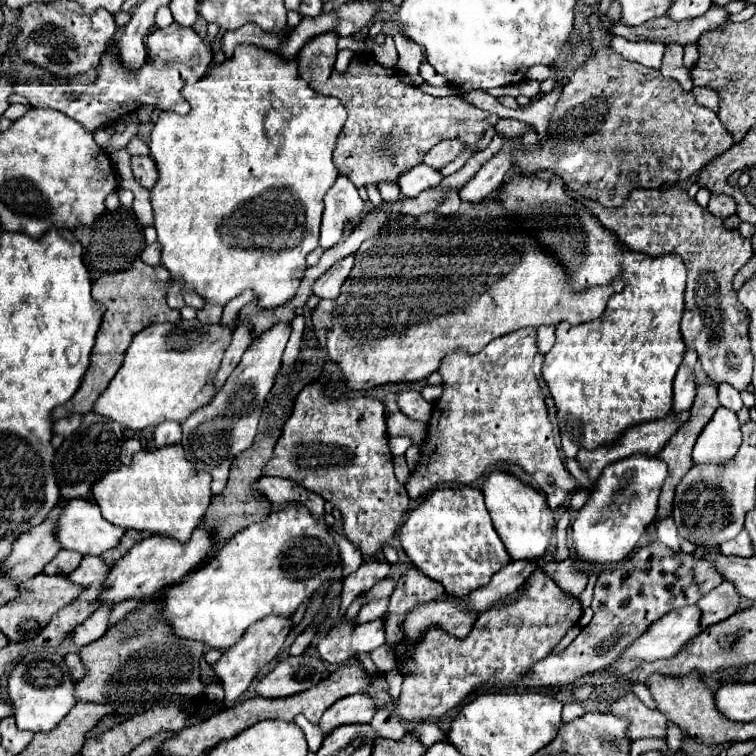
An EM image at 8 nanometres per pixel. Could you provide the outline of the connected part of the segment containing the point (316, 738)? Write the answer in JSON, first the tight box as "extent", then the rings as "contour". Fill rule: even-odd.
{"extent":[294,715,324,753],"contour":[[[298,715],[296,719],[294,719],[294,723],[302,729],[302,733],[306,735],[306,741],[308,741],[308,749],[312,751],[312,753],[316,753],[318,749],[320,749],[320,745],[322,745],[322,741],[324,741],[324,735],[320,733],[320,729],[318,729],[318,725],[314,725],[314,723],[310,723],[304,715]]]}

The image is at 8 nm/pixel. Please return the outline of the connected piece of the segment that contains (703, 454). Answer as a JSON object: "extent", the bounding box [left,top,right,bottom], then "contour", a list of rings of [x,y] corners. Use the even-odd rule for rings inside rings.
{"extent":[694,407,742,463],"contour":[[[718,407],[694,445],[694,463],[722,463],[736,455],[742,441],[736,413]]]}

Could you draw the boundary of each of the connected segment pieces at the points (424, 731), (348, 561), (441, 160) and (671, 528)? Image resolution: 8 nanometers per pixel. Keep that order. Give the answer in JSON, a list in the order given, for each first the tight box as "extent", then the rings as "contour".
[{"extent":[410,723,446,747],"contour":[[[420,723],[420,725],[418,725],[416,729],[412,729],[410,733],[412,733],[416,739],[420,739],[420,743],[422,743],[424,747],[430,747],[432,743],[446,739],[444,733],[440,731],[440,727],[438,727],[436,723]]]},{"extent":[334,533,362,577],"contour":[[[334,533],[336,541],[340,543],[340,555],[342,555],[342,577],[348,577],[352,571],[356,571],[360,565],[362,565],[362,555],[358,551],[358,547],[354,547],[344,535],[338,535]]]},{"extent":[424,141,464,171],"contour":[[[440,141],[424,155],[424,165],[430,165],[432,169],[440,171],[446,163],[454,161],[454,157],[464,149],[464,143],[460,141]]]},{"extent":[658,519,680,551],"contour":[[[664,519],[658,523],[658,541],[666,543],[672,551],[680,551],[680,541],[678,541],[678,531],[672,519]]]}]

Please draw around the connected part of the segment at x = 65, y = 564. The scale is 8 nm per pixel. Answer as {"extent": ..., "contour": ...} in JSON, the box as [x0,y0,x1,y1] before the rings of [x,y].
{"extent":[44,549,82,575],"contour":[[[62,549],[62,551],[44,567],[44,573],[46,573],[46,575],[68,575],[68,573],[72,573],[72,571],[78,567],[80,559],[82,559],[80,553],[76,553],[76,551],[64,551],[64,549]]]}

